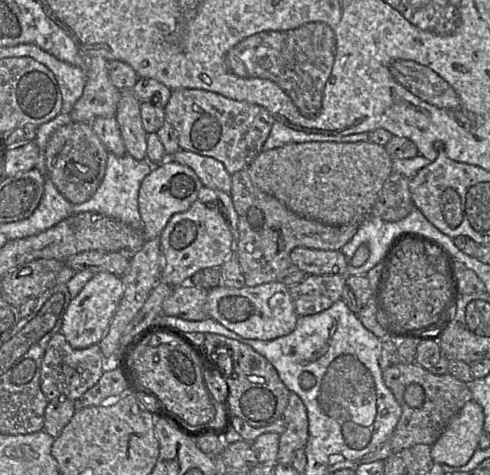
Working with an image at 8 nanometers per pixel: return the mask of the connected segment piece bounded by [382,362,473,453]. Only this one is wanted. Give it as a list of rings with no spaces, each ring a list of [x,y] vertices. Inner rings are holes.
[[[416,362],[397,363],[383,370],[382,377],[402,409],[401,417],[391,437],[393,453],[418,444],[432,446],[450,420],[473,399],[468,383],[450,373],[435,375]]]

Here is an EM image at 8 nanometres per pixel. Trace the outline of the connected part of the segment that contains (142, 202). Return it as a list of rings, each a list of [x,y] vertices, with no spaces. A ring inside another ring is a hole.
[[[166,159],[154,166],[153,171],[141,183],[138,204],[142,219],[142,230],[147,241],[160,236],[171,217],[186,212],[197,200],[203,183],[188,166]]]

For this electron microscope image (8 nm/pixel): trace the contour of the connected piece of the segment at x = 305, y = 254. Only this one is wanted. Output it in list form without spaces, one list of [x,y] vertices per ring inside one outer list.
[[[296,247],[290,258],[307,275],[345,275],[348,266],[346,257],[340,250]]]

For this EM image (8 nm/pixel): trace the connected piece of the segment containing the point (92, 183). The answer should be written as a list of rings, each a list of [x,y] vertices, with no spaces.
[[[71,122],[54,131],[47,142],[46,174],[69,202],[86,202],[94,195],[104,178],[108,153],[90,123]]]

